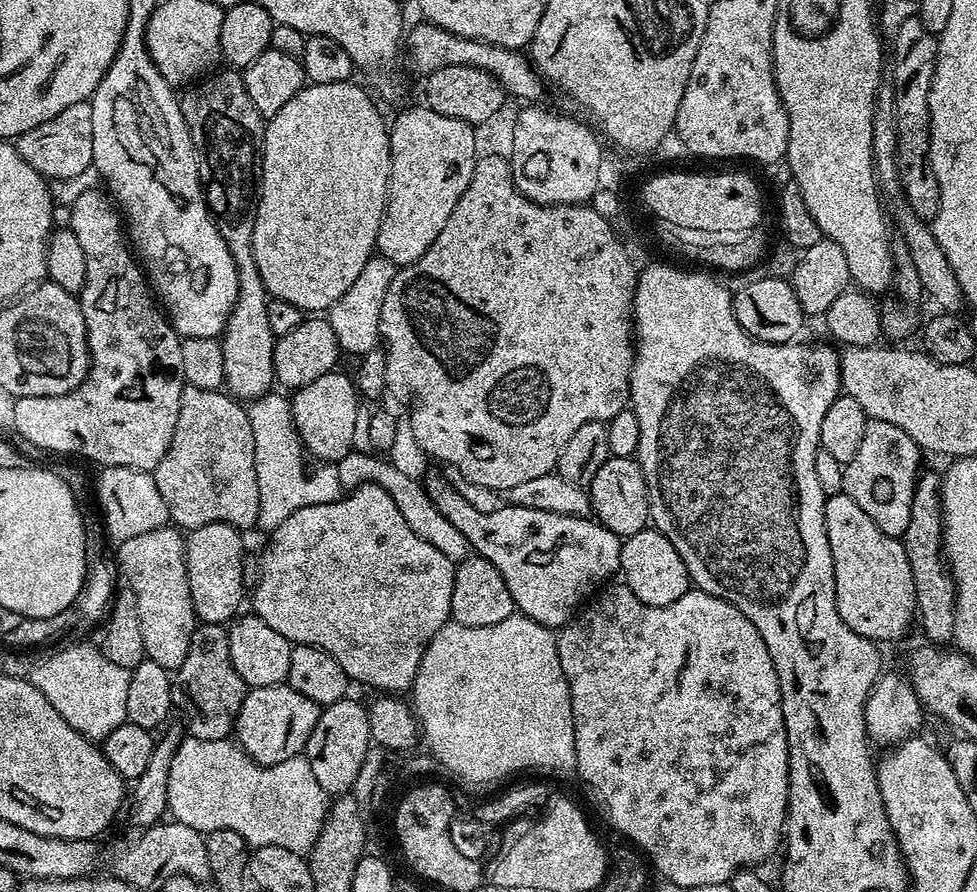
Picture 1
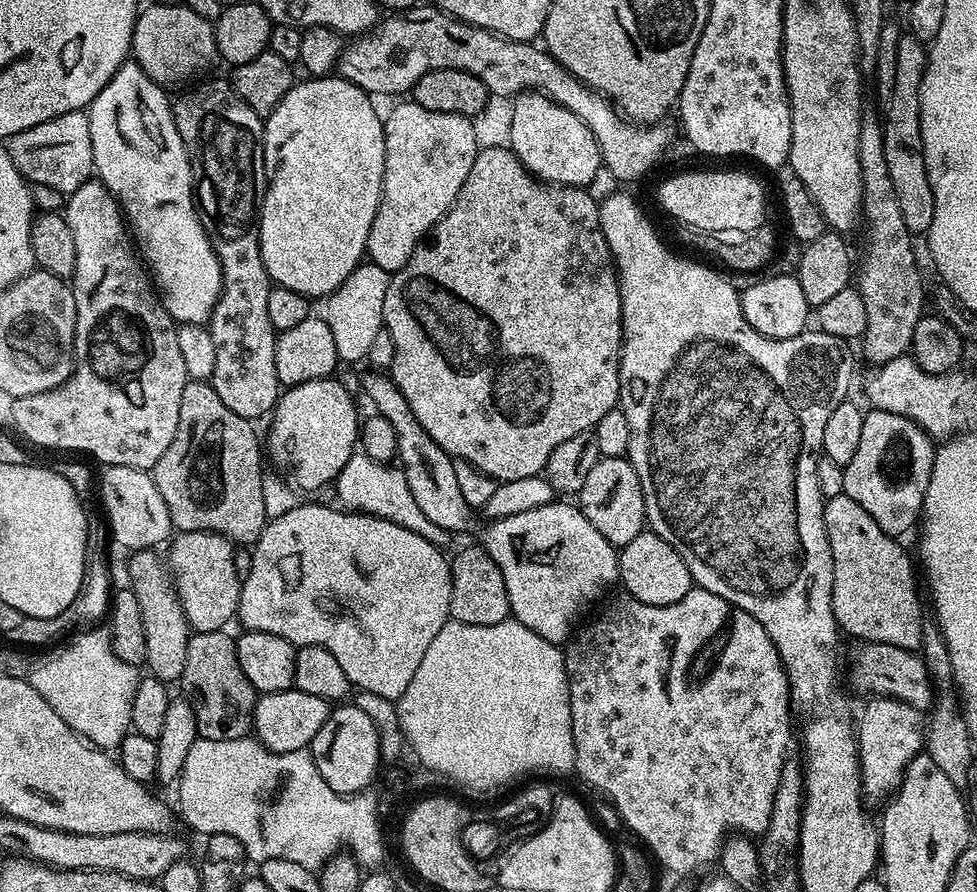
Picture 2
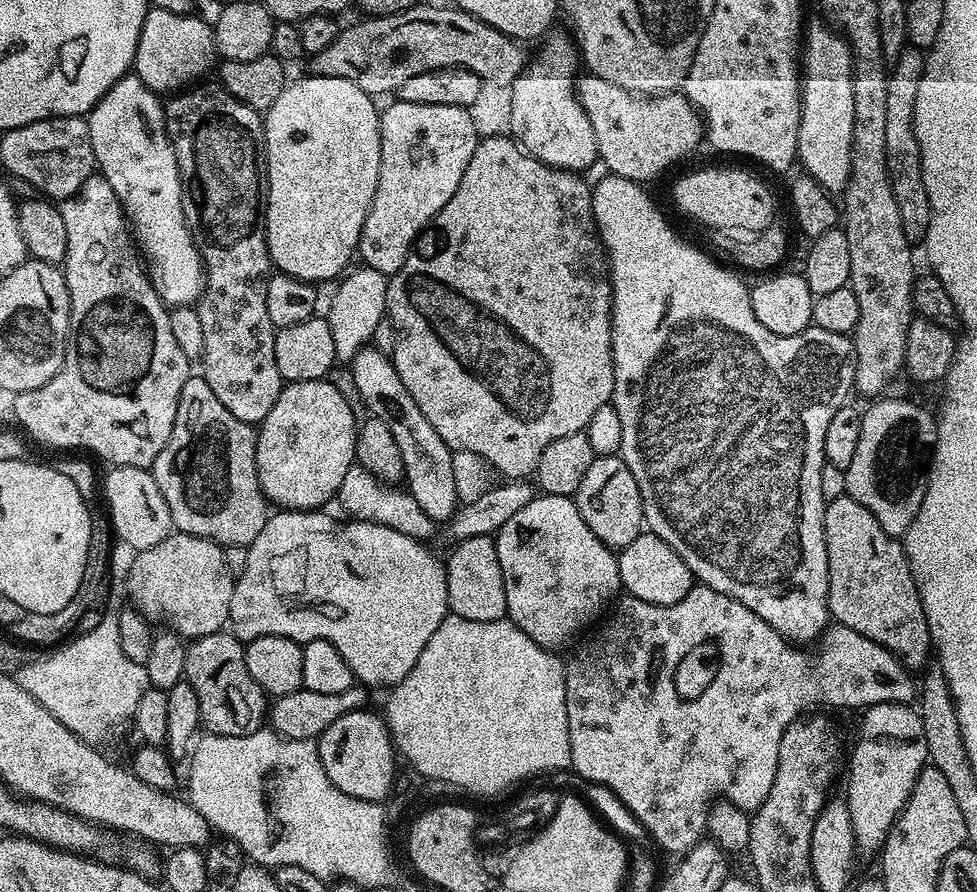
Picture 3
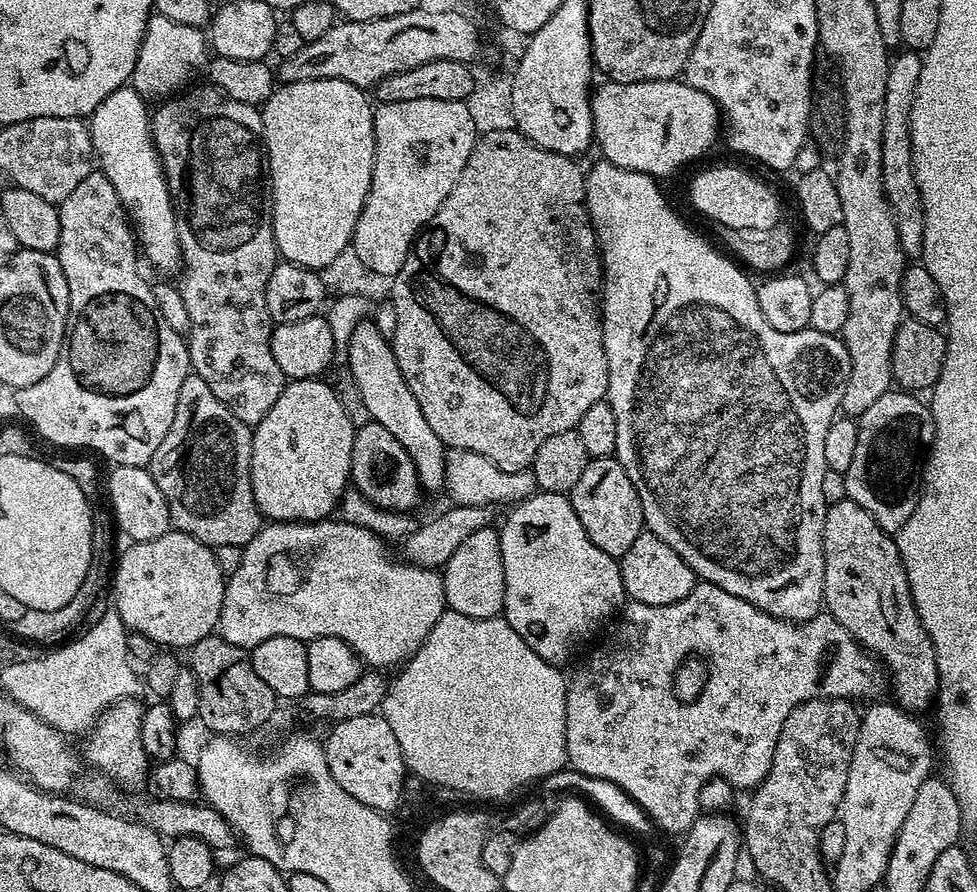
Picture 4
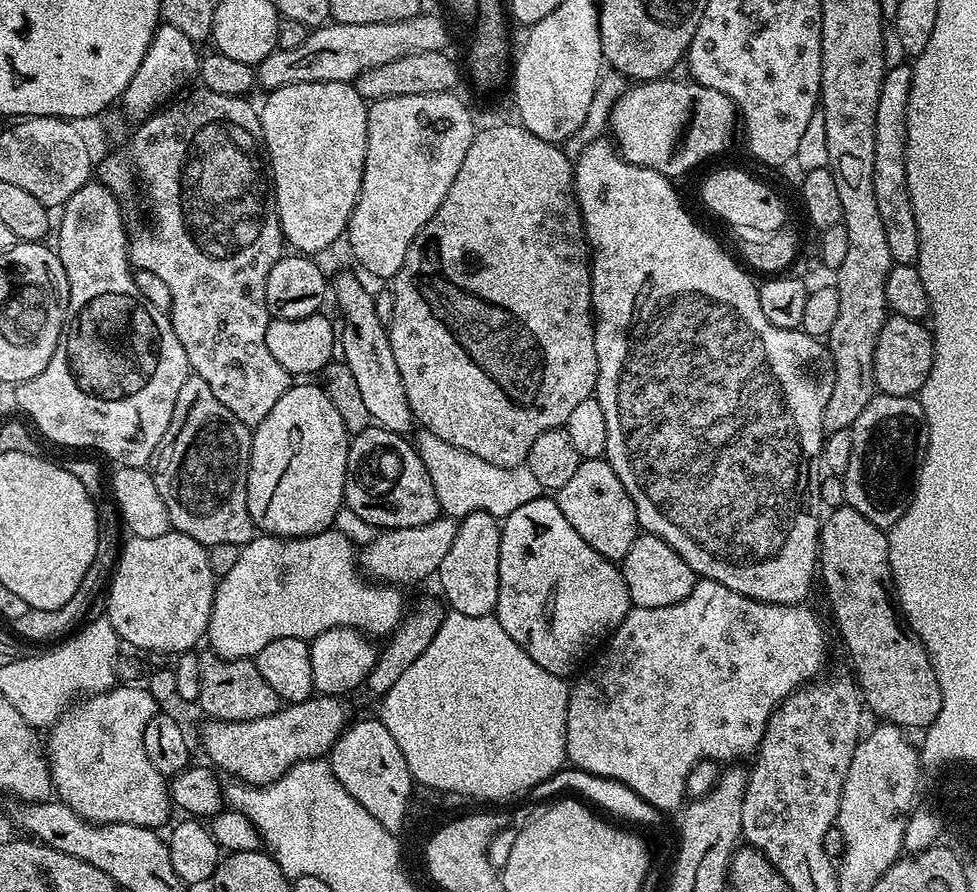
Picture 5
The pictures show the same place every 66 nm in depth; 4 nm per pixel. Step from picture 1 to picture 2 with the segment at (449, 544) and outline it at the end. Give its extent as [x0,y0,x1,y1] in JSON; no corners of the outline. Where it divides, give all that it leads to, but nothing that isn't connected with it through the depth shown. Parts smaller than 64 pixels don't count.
[334,452,449,546]

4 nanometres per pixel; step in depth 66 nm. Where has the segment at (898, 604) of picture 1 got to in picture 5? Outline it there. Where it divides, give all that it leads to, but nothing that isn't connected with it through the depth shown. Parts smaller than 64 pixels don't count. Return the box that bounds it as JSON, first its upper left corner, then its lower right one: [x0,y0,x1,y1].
[818,506,942,730]

